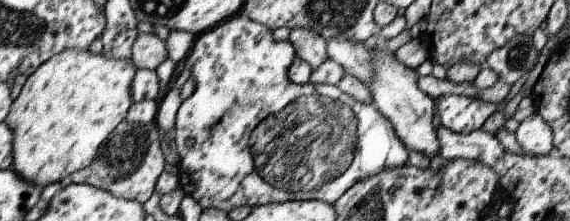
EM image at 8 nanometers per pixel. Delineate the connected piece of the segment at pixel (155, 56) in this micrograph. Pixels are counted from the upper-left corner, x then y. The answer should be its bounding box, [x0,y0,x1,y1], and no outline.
[131,32,167,71]

